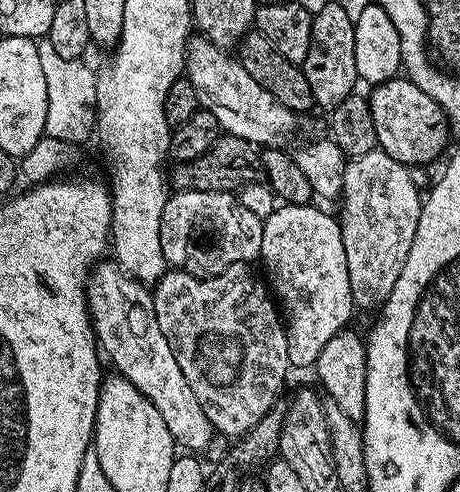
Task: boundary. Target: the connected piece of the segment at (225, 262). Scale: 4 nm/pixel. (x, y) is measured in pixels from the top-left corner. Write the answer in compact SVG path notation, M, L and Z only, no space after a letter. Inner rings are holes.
M174 191L169 194L164 203L164 215L160 215L160 247L164 251L164 259L167 266L174 269L186 270L194 273L197 277L210 277L222 273L225 269L234 263L241 261L250 263L262 252L262 223L263 220L258 218L252 212L248 211L247 207L241 205L239 198L234 193L209 193L208 191Z

